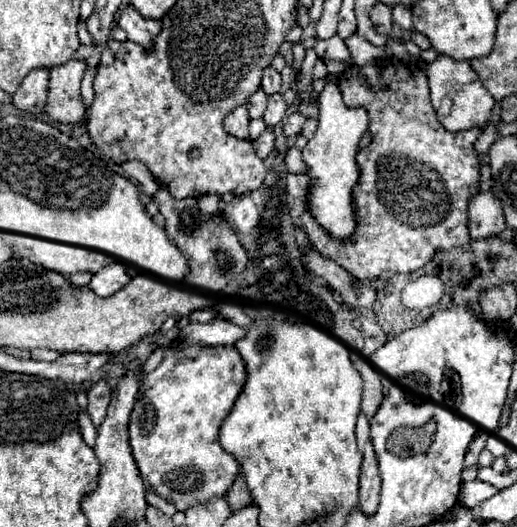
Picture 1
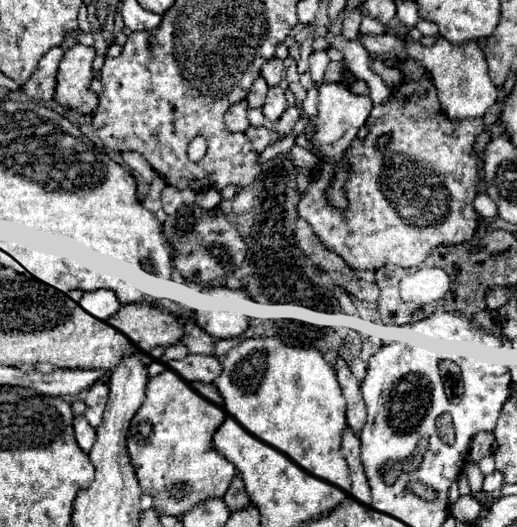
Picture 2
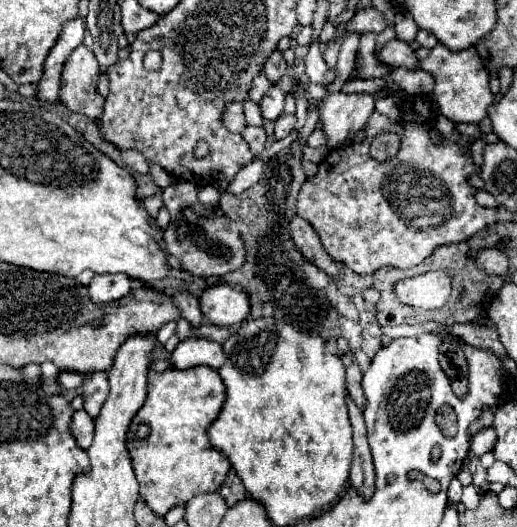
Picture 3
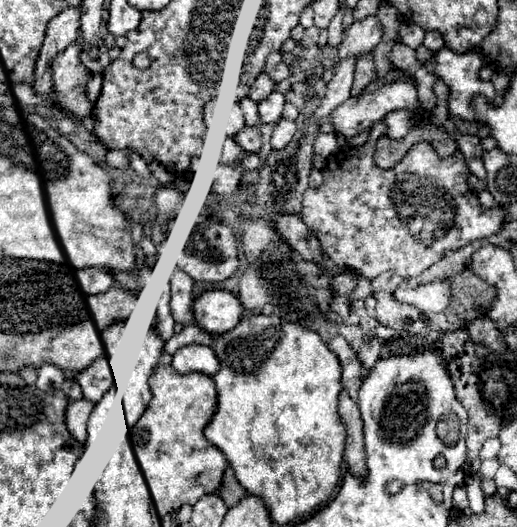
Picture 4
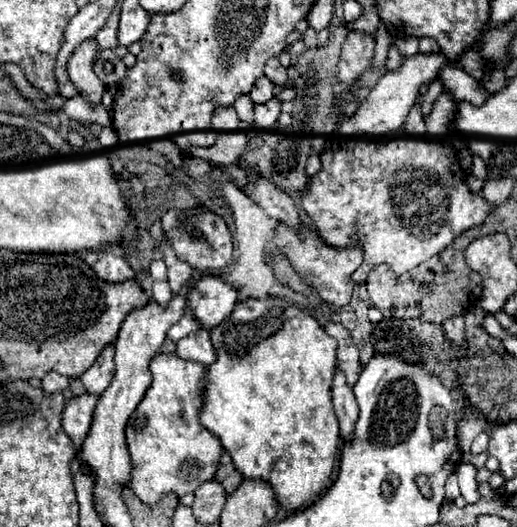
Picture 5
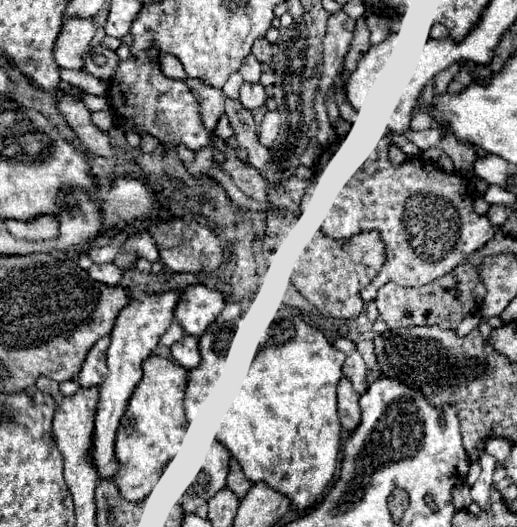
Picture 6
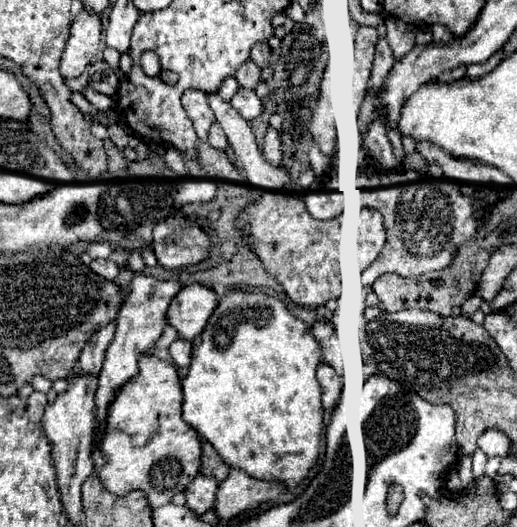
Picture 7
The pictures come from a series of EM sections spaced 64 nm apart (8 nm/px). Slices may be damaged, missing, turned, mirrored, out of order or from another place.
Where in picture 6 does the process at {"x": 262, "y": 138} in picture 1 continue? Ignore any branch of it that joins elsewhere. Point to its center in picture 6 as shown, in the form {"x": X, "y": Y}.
{"x": 224, "y": 130}

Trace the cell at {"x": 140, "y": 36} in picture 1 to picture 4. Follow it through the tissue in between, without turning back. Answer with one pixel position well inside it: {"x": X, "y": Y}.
{"x": 123, "y": 18}

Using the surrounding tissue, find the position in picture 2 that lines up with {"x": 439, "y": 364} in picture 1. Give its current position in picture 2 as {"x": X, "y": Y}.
{"x": 441, "y": 361}

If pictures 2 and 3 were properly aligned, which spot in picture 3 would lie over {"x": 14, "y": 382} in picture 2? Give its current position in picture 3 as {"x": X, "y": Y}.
{"x": 15, "y": 376}

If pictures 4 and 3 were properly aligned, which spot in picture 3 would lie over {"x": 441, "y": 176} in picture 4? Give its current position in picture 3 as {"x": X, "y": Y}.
{"x": 436, "y": 172}

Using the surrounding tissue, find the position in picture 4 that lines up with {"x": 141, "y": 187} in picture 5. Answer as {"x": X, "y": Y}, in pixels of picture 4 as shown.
{"x": 127, "y": 201}

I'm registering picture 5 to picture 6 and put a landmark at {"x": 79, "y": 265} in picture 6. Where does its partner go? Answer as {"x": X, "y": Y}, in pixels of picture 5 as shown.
{"x": 87, "y": 258}

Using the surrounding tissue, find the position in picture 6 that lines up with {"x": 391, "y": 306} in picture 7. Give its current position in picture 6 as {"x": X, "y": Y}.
{"x": 391, "y": 319}

